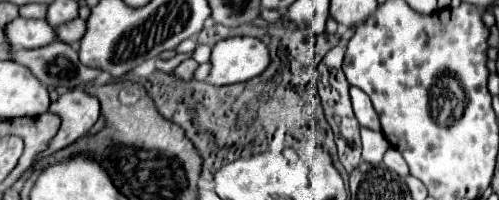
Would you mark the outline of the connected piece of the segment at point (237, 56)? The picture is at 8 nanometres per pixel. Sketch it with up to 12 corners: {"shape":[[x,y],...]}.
{"shape":[[254,37],[212,47],[210,85],[260,75],[268,49]]}

